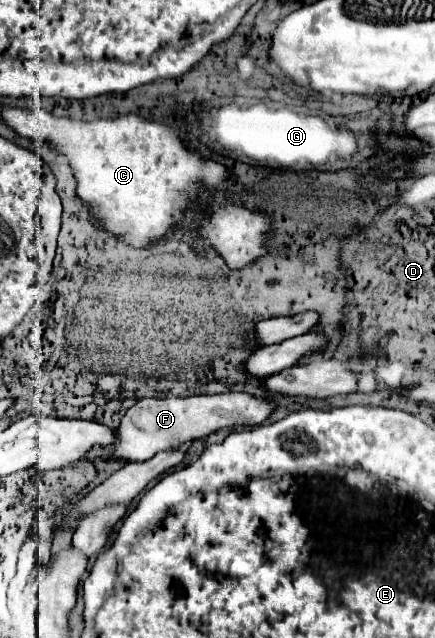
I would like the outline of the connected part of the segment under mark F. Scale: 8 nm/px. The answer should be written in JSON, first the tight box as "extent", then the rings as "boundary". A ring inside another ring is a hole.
{"extent":[83,392,273,462],"boundary":[[[243,392],[189,396],[189,398],[143,398],[127,410],[119,428],[113,430],[115,442],[111,446],[93,446],[83,458],[89,462],[113,458],[123,462],[145,462],[163,450],[177,450],[187,442],[207,438],[229,426],[255,426],[273,412],[273,404]]]}

